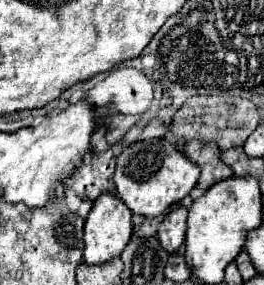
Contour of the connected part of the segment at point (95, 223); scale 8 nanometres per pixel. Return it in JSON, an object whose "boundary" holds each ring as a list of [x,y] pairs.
{"boundary":[[[101,194],[95,202],[93,208],[85,220],[85,252],[83,252],[83,262],[89,266],[99,266],[107,264],[109,260],[117,258],[127,242],[131,240],[133,234],[133,224],[131,224],[131,210],[115,196],[115,194]]]}

